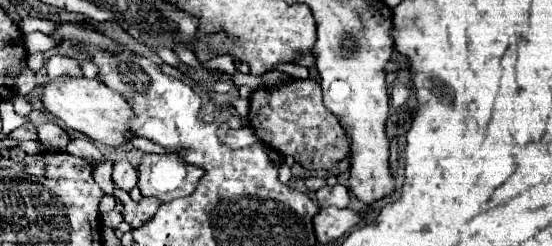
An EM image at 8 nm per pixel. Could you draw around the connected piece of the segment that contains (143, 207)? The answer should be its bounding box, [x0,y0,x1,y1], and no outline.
[122,197,158,227]

